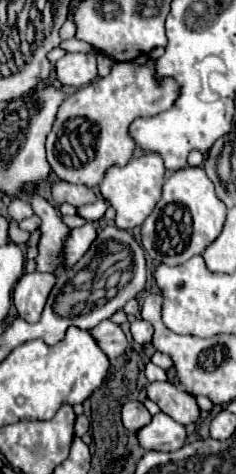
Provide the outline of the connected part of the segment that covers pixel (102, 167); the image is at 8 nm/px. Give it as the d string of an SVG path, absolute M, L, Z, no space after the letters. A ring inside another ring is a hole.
M116 63L112 67L110 75L98 77L92 83L88 83L86 87L68 95L64 99L62 107L58 109L56 121L52 125L52 131L48 133L48 139L46 139L46 157L48 157L48 163L50 163L52 171L66 183L76 183L76 185L80 183L80 185L86 185L86 187L100 185L100 181L104 179L104 175L110 167L124 167L132 159L132 153L134 153L136 145L128 137L128 125L136 117L154 117L154 115L166 111L176 101L176 97L178 97L178 85L176 85L174 79L164 79L164 81L156 83L152 67L138 67L138 65L132 65L132 63ZM68 119L86 119L86 121L94 123L94 125L88 125L88 129L92 129L92 127L94 129L92 129L92 133L74 131L74 139L60 139L58 135L64 129Z

